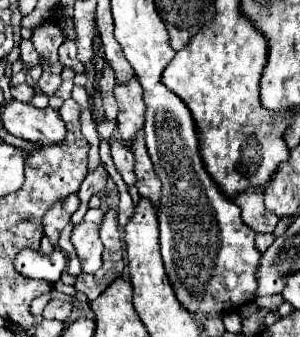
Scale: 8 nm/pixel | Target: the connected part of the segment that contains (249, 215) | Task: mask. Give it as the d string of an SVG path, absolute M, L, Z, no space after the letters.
M242 192L238 200L234 200L242 208L242 220L254 232L274 232L278 224L278 216L264 208L262 200L264 192Z

